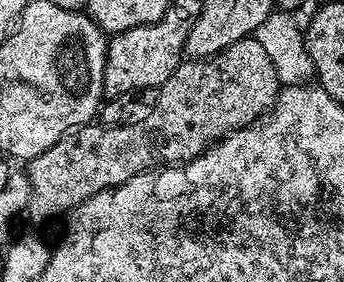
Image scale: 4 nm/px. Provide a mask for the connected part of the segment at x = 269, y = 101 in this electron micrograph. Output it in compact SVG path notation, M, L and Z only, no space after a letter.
M249 37L234 41L234 45L230 45L218 55L213 55L211 59L181 62L179 69L159 89L158 101L142 122L125 123L122 127L103 125L76 127L58 141L54 141L54 145L50 145L46 153L38 153L38 157L27 160L30 206L26 215L36 223L48 223L59 215L64 217L75 211L102 189L117 187L130 181L130 177L143 175L165 165L190 162L213 143L220 142L235 131L251 128L253 124L263 119L276 103L282 84L276 76L274 62L270 61L269 54L255 38Z

